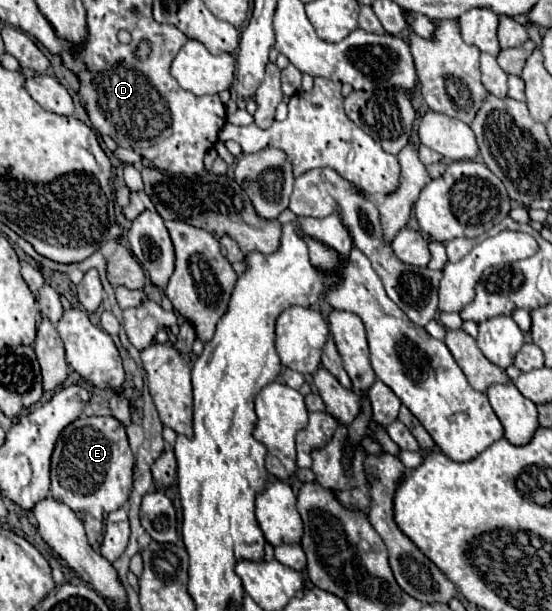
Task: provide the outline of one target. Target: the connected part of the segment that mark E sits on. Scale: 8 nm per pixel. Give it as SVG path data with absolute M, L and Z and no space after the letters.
M87 416L71 422L59 436L51 456L51 494L85 522L89 544L99 550L105 510L127 502L133 488L133 452L125 426L113 416Z

